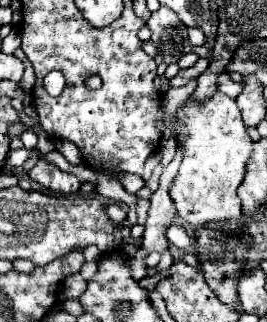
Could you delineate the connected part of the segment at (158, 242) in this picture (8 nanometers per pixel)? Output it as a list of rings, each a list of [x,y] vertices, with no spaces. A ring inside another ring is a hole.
[[[182,144],[176,146],[176,156],[172,162],[164,168],[160,176],[160,186],[150,198],[150,210],[148,210],[148,220],[146,220],[146,232],[142,236],[142,248],[146,252],[164,252],[168,248],[166,240],[166,230],[176,218],[176,208],[174,202],[170,200],[170,184],[174,182],[174,176],[178,174],[182,162]]]

